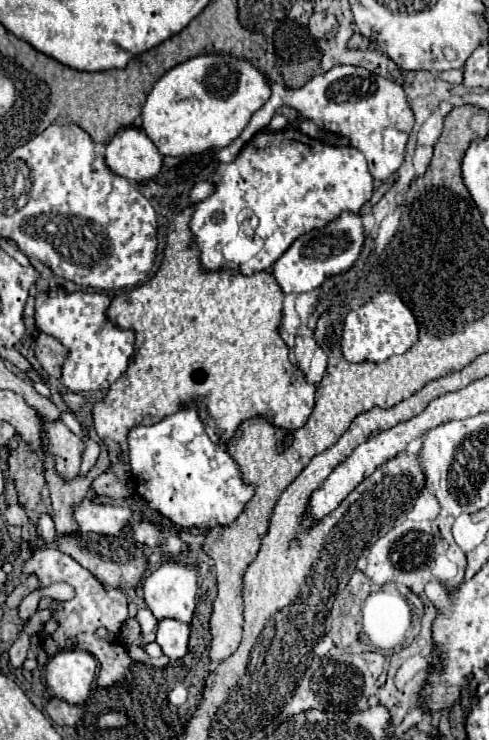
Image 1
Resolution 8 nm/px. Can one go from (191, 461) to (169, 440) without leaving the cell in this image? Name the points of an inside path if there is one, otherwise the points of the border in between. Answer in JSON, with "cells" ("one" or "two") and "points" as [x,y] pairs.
{"cells":"one","points":[[175,458]]}

